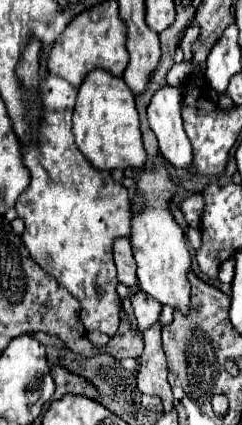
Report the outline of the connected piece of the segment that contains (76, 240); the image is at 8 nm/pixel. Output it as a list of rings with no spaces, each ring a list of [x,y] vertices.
[[[33,39],[29,47],[25,47],[25,55],[21,55],[21,63],[17,63],[17,75],[21,75],[21,83],[29,87],[29,91],[37,93],[41,99],[41,123],[37,123],[37,147],[29,151],[25,143],[21,143],[21,155],[25,167],[31,171],[31,183],[25,189],[25,193],[17,199],[17,215],[25,221],[25,233],[23,243],[29,249],[29,255],[39,263],[39,267],[53,275],[59,285],[63,285],[73,297],[81,303],[81,321],[87,331],[101,331],[109,337],[115,335],[119,327],[119,309],[121,301],[115,293],[117,287],[117,271],[113,263],[113,241],[117,237],[129,237],[131,231],[131,217],[129,217],[129,193],[127,189],[113,181],[109,171],[97,171],[91,167],[91,163],[81,155],[81,151],[75,145],[73,133],[71,133],[71,115],[75,107],[77,89],[67,83],[61,77],[55,75],[41,75],[41,43]]]

